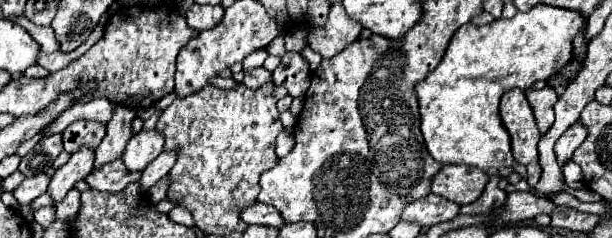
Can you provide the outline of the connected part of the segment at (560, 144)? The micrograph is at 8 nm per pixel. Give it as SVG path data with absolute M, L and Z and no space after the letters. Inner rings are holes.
M574 123L572 127L566 129L566 133L556 141L556 147L554 147L560 167L564 167L570 161L570 155L580 147L584 139L586 139L586 129L582 127L582 123Z

